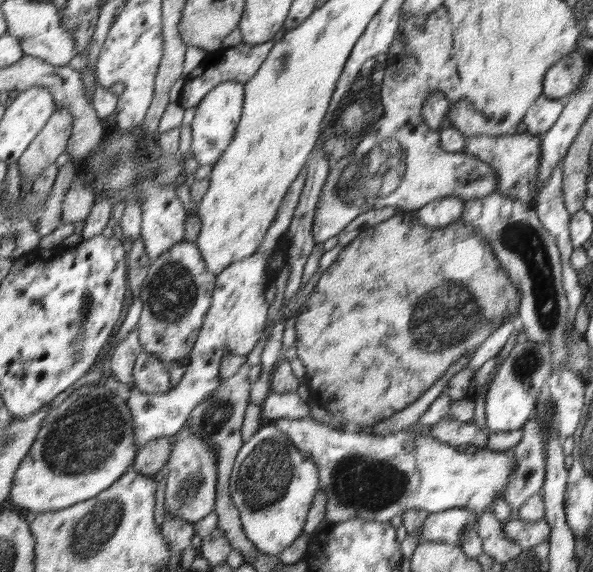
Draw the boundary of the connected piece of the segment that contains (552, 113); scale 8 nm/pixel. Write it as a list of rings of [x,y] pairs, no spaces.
[[[542,94],[537,96],[529,106],[522,122],[527,124],[527,130],[532,135],[541,135],[547,132],[559,118],[564,107],[564,100],[550,99]]]

